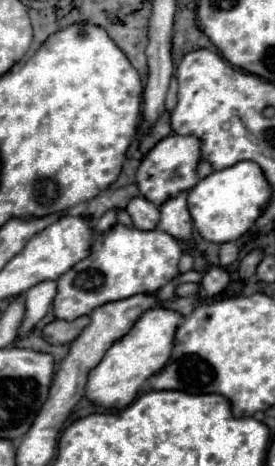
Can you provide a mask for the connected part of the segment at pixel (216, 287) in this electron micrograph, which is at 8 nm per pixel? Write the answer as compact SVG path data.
M210 265L202 277L202 287L204 287L208 297L222 293L228 287L228 283L230 283L228 271L222 267L216 267L216 265Z

